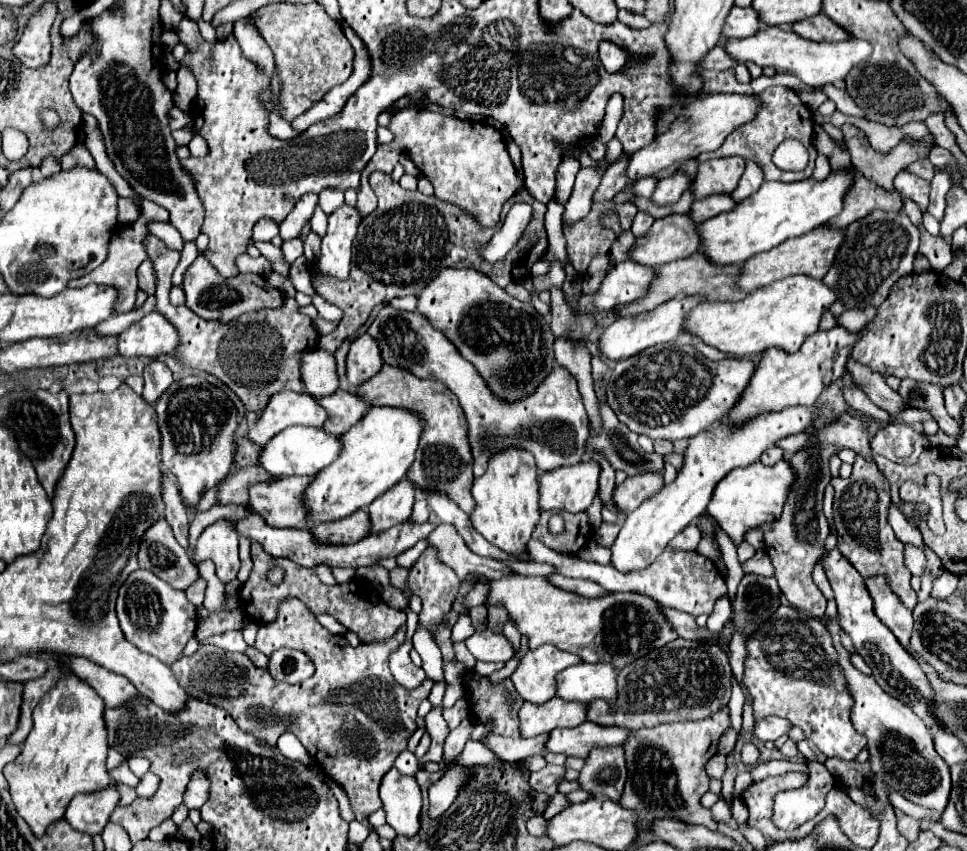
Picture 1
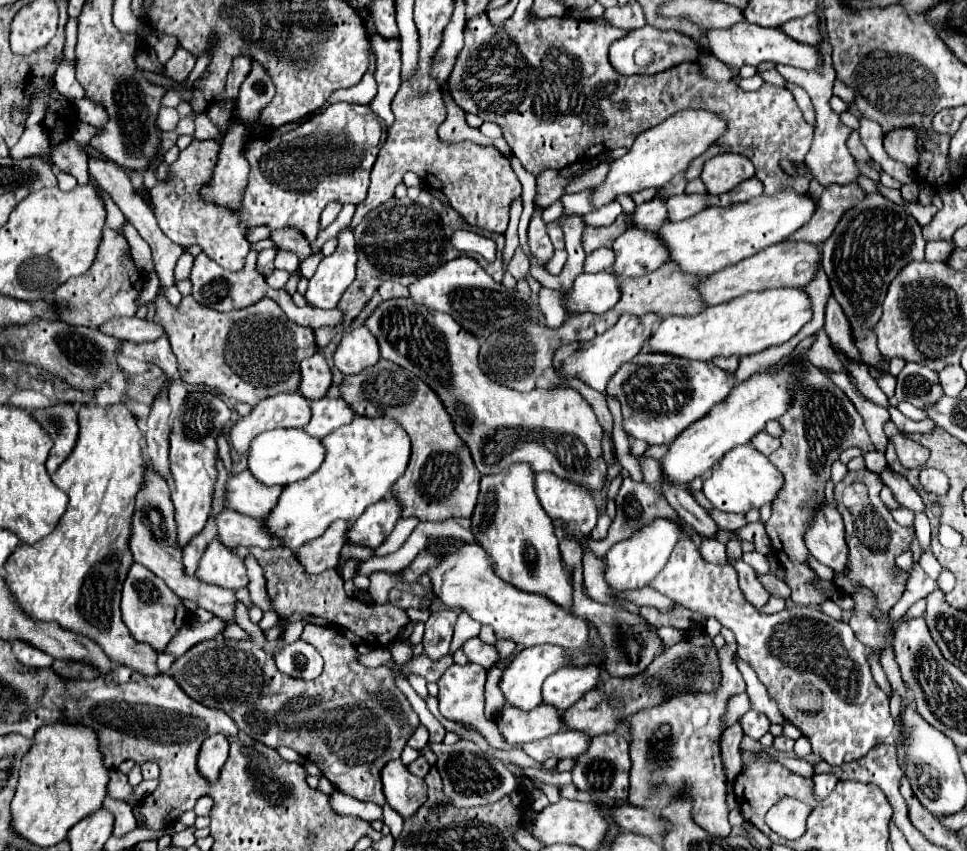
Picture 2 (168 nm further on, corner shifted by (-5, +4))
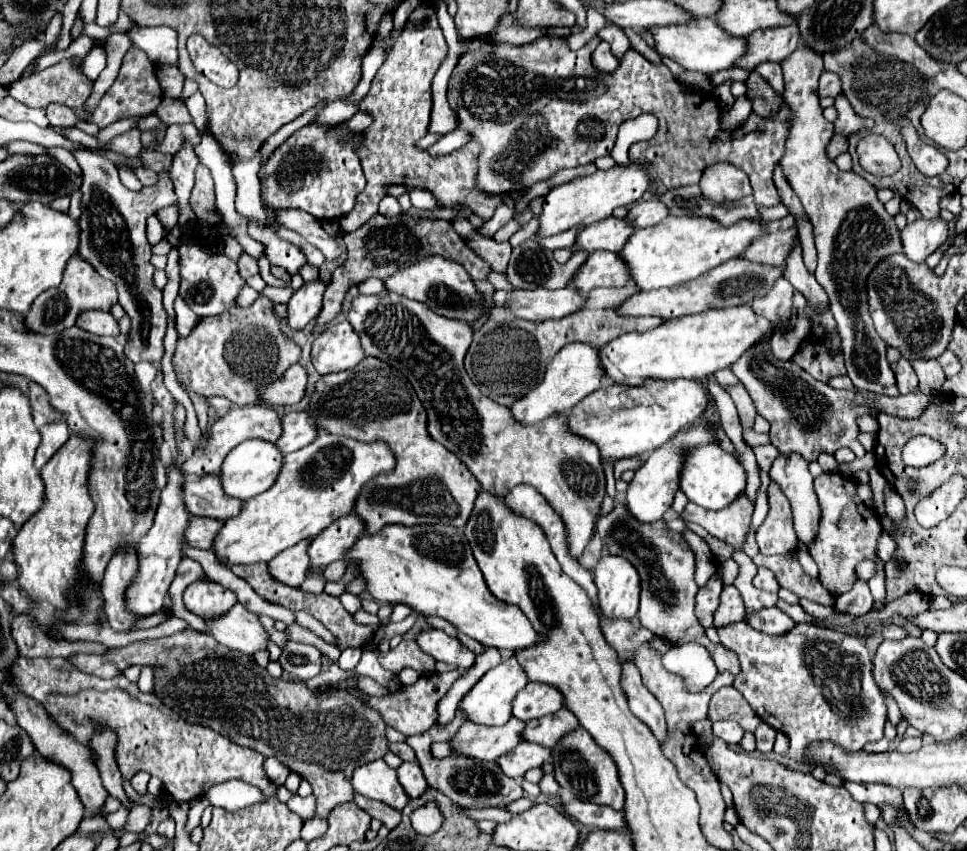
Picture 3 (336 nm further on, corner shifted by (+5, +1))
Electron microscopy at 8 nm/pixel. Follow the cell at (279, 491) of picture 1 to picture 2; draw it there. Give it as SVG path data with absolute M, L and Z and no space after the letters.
M249 470L233 474L227 480L227 508L255 520L265 520L265 516L269 516L269 508L273 508L277 496L281 496L281 488L269 488L267 484L253 480Z

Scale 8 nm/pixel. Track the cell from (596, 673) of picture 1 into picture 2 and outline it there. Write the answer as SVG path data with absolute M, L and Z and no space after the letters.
M565 666L553 672L543 684L543 702L559 710L573 706L585 692L593 690L601 680L597 666Z

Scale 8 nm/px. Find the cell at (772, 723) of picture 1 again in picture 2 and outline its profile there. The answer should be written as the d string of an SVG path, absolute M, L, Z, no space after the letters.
M749 710L747 714L743 714L741 718L741 726L743 726L743 732L753 738L753 740L759 740L761 736L765 736L771 728L771 720L763 714L757 714L755 710Z

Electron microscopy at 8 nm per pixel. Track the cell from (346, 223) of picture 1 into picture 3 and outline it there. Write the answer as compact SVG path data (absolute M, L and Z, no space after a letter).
M313 281L305 283L301 289L297 289L287 303L289 315L287 315L287 325L291 331L301 331L305 325L309 325L321 311L323 307L323 293L325 285L323 281Z

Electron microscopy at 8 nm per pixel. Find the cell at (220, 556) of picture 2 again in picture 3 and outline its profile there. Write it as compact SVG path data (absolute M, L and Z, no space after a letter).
M197 581L185 589L183 603L185 603L187 611L195 613L203 621L209 621L209 619L215 619L215 617L223 615L225 611L229 611L237 603L237 597L233 591L229 591L217 583Z

